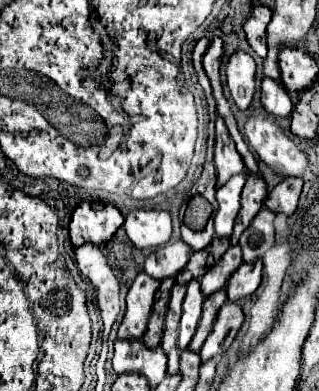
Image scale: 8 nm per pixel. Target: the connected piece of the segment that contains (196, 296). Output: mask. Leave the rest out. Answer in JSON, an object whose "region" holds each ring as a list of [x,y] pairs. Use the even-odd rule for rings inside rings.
{"region":[[[189,282],[187,296],[183,302],[183,316],[181,316],[181,328],[179,328],[179,350],[185,350],[197,330],[201,312],[203,312],[203,294],[199,290],[199,282]]]}

